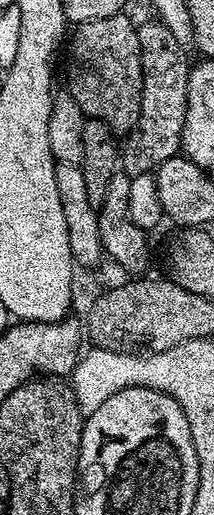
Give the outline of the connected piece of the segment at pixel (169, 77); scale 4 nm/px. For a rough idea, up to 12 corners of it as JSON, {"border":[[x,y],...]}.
{"border":[[140,23],[141,112],[122,171],[181,150],[190,70],[164,23]]}

